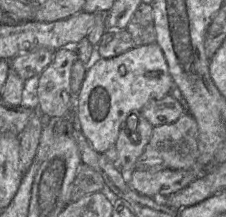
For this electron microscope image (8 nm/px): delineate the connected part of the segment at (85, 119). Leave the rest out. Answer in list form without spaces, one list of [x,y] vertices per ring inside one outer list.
[[[156,42],[134,46],[112,58],[98,59],[87,69],[78,93],[77,120],[83,135],[94,150],[104,153],[115,145],[121,124],[130,113],[140,112],[152,99],[163,98],[174,85],[165,56]]]

